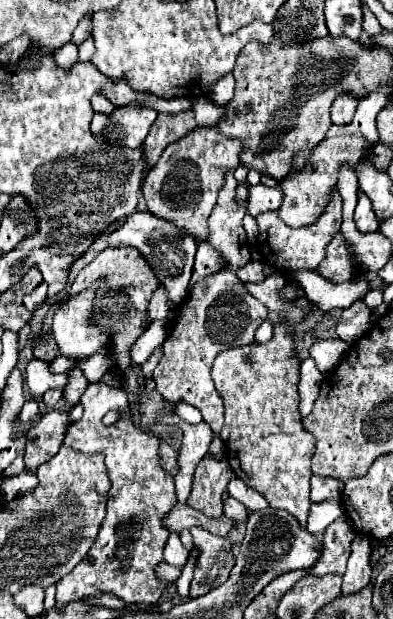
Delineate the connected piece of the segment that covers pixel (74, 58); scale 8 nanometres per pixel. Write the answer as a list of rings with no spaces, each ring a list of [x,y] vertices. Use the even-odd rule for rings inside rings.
[[[67,43],[67,45],[63,45],[59,51],[55,51],[53,57],[55,57],[55,61],[57,61],[61,67],[69,69],[71,65],[75,65],[78,62],[78,47],[73,45],[73,43]]]

